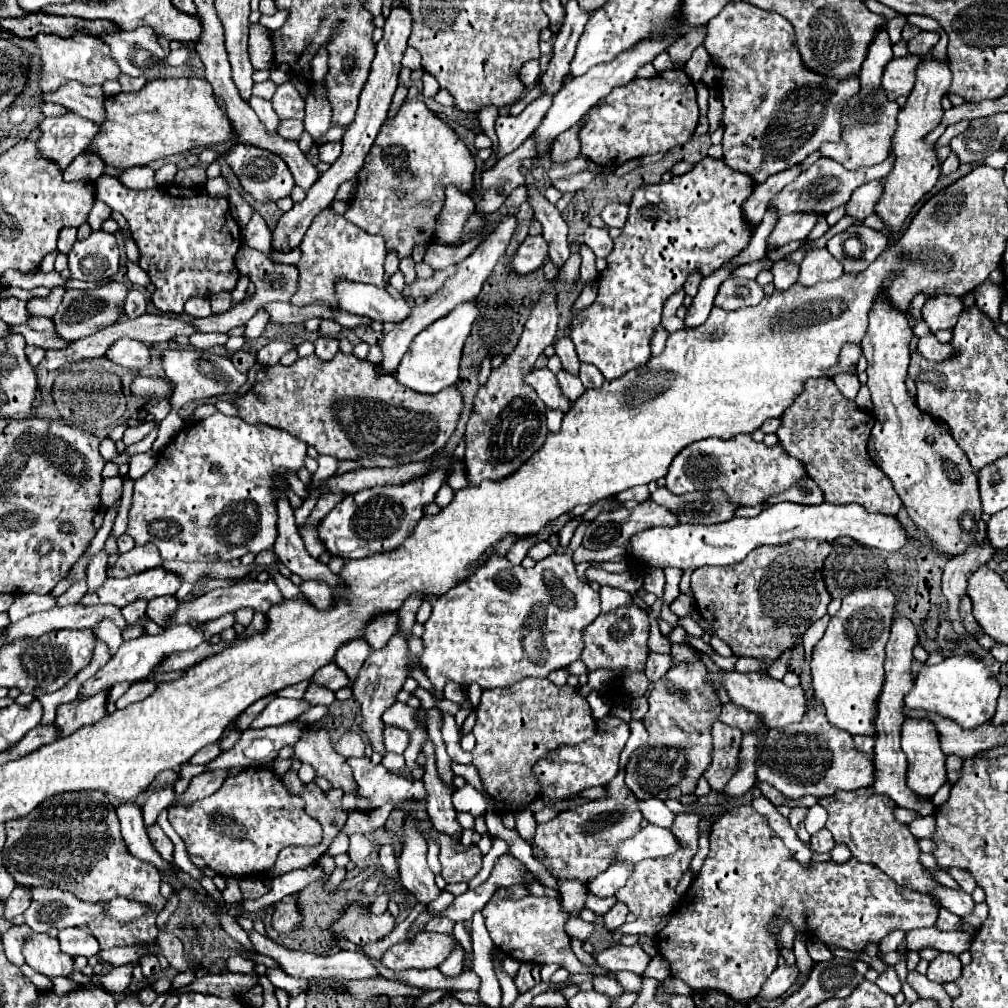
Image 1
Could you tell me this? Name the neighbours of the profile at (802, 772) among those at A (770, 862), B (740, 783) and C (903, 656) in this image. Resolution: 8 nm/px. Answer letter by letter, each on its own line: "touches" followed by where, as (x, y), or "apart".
A: apart
B: touches (756, 766)
C: touches (874, 770)

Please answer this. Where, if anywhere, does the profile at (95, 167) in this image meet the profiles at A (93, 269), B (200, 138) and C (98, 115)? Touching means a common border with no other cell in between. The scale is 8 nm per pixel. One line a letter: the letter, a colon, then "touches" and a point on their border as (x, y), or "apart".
A: apart
B: touches (98, 156)
C: apart

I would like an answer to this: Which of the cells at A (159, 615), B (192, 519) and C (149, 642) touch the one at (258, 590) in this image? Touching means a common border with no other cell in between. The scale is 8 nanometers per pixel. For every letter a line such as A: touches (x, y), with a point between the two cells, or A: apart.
A: touches (172, 614)
B: apart
C: touches (181, 624)

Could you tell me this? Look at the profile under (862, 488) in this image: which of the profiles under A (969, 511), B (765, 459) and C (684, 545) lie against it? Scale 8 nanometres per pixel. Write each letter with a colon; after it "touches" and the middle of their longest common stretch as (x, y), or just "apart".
A: touches (877, 464)
B: touches (794, 457)
C: touches (862, 506)

